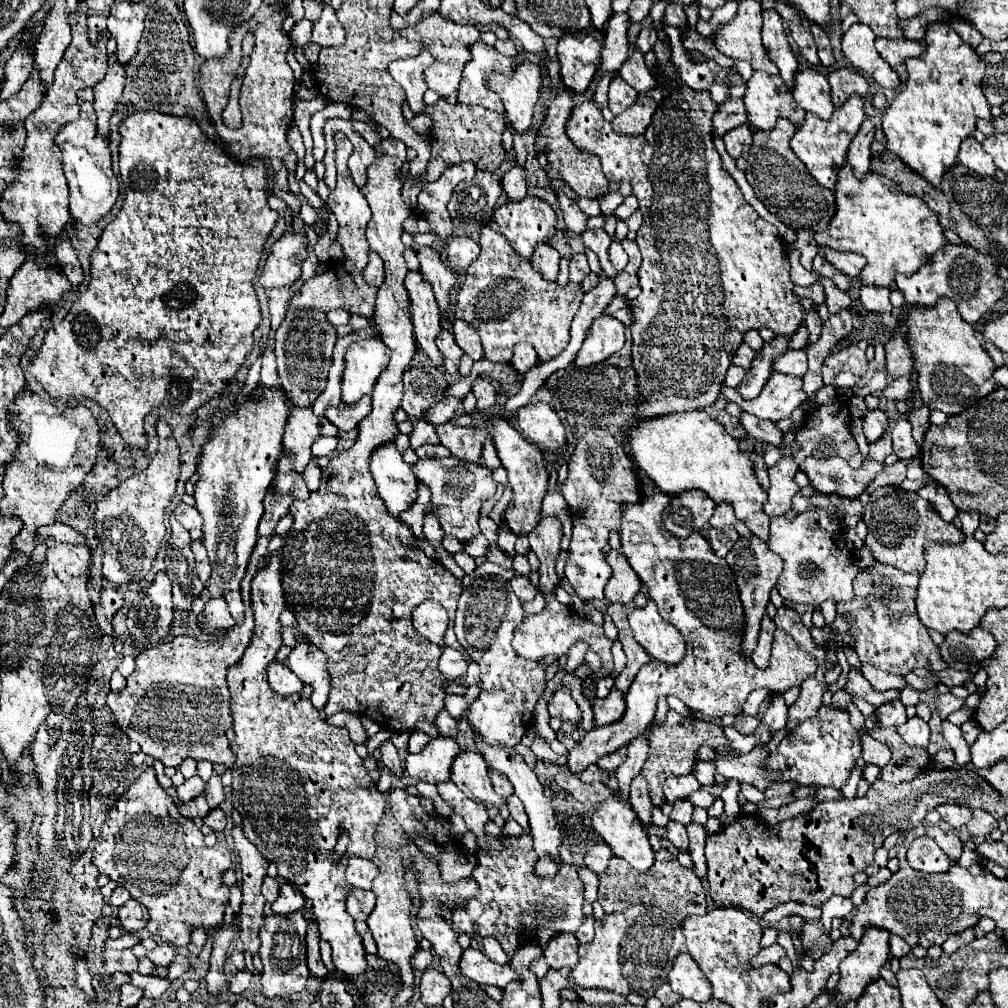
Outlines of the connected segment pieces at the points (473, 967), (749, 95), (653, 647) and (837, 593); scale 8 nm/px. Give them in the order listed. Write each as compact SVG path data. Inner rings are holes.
M466 948L460 960L460 970L476 980L478 984L490 984L496 988L504 988L508 982L520 982L520 974L516 974L508 964L496 964L492 962L484 952Z
M754 72L750 78L744 104L750 124L760 130L772 130L780 118L800 126L806 116L806 112L796 106L792 94L784 86L784 80L780 76L768 76L762 72Z
M652 600L644 608L636 608L630 616L630 628L634 630L634 640L654 658L664 664L678 664L686 652L684 636L658 614Z
M818 494L816 500L822 506L820 510L802 512L794 520L788 520L786 516L778 516L778 518L772 518L770 522L768 548L776 552L784 562L784 570L778 578L776 590L782 598L798 604L820 606L824 600L846 602L854 598L852 582L858 574L858 566L852 550L844 540L844 534L842 534L844 524L840 520L832 520L826 508L842 510L842 516L856 516L862 512L862 504L858 500L840 498L838 506L830 506L824 494Z

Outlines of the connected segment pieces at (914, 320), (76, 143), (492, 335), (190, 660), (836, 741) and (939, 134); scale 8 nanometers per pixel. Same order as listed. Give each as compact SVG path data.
M940 298L934 308L906 308L904 322L908 324L908 342L914 354L914 374L920 398L928 408L936 408L948 416L960 414L968 406L972 406L976 400L988 396L992 390L996 390L998 382L992 378L992 372L998 368L994 360L988 356L988 352L982 348L982 342L976 338L974 328L964 322L956 310L956 304L950 298Z
M92 88L80 90L78 92L80 118L66 124L54 140L62 152L62 170L70 186L70 214L78 218L82 224L92 224L98 218L106 216L118 198L118 180L112 172L112 156L110 156L110 146L108 146L110 142L106 136L98 134L93 103Z
M490 226L482 228L480 248L478 258L466 270L466 282L458 292L454 304L456 318L462 318L476 328L486 358L492 362L510 362L512 348L520 340L530 342L542 362L558 356L568 346L570 324L584 296L582 286L572 282L558 286L558 282L542 278L542 274L534 270L532 260L520 258L508 240L490 230Z
M260 537L251 554L245 577L241 582L240 593L245 603L245 619L240 625L226 630L216 642L202 642L192 636L176 636L170 642L158 644L154 648L144 650L138 658L138 670L128 676L128 684L120 692L110 692L108 694L108 706L116 716L116 722L120 728L140 744L140 750L154 760L164 762L164 766L174 766L178 768L182 760L194 758L194 760L208 760L214 764L222 764L228 770L234 768L236 764L236 754L230 748L230 742L224 734L232 726L232 714L230 714L230 692L226 686L226 670L239 662L242 657L248 640L252 638L254 630L254 617L251 609L251 581L256 574L259 560L267 554L270 540Z
M820 706L814 718L802 722L788 734L774 752L764 760L768 772L776 770L780 776L772 782L794 782L796 786L832 786L842 788L854 768L854 762L860 758L860 734L852 728L848 710L836 706Z
M934 22L924 36L928 48L918 58L904 60L908 82L894 98L882 118L886 148L894 152L912 172L938 186L944 172L954 166L964 138L976 130L976 120L992 120L986 96L982 94L984 62L948 24Z

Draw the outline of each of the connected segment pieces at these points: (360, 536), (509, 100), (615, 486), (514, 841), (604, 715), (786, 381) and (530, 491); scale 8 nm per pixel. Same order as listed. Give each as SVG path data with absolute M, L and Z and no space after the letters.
M390 137L384 139L374 150L376 162L368 168L368 182L362 194L366 196L372 208L372 220L368 222L366 238L372 250L384 260L386 268L386 280L378 288L374 324L380 340L390 348L392 354L384 374L380 374L374 386L372 412L360 422L354 446L328 462L318 492L312 492L306 500L296 500L290 506L290 512L294 514L294 524L286 534L286 544L280 556L284 562L282 582L288 610L294 612L298 626L306 634L306 638L328 656L332 688L324 712L328 716L342 710L356 712L360 716L372 718L384 730L412 732L414 724L420 720L434 724L436 714L444 708L446 696L442 688L444 676L438 670L442 646L436 646L418 634L418 630L412 626L412 610L424 600L436 600L448 610L448 616L452 618L462 592L462 584L458 578L452 576L450 570L426 558L424 552L416 548L416 538L410 526L388 514L382 498L376 494L372 472L368 470L372 450L376 450L376 446L394 442L398 434L398 422L394 420L394 414L402 402L402 374L416 352L414 326L408 314L408 290L404 288L408 268L404 262L404 244L400 240L402 224L410 216L410 208L402 200L402 182L398 180L400 166L406 162L406 145Z
M530 60L516 66L514 76L510 78L502 74L492 74L492 78L486 78L486 86L502 98L508 122L518 134L524 134L532 124L534 104L540 98L540 84L540 66Z
M602 428L588 430L574 448L574 454L570 458L568 480L560 486L560 492L564 494L570 506L572 526L574 526L566 560L566 578L580 600L584 602L602 600L604 586L612 572L604 556L604 546L608 544L608 532L616 530L622 520L620 506L628 502L636 504L642 498L634 464L622 450L620 438L618 436L612 438L612 434Z
M448 780L438 784L440 796L460 814L466 822L467 829L474 832L477 838L476 868L472 876L478 882L480 892L466 900L462 908L456 908L452 914L452 924L460 932L468 936L494 936L508 958L512 958L512 950L520 944L520 930L528 930L528 934L536 934L540 938L540 946L564 932L576 932L584 922L582 900L584 900L584 884L578 876L576 866L566 864L558 858L558 872L552 878L536 878L532 874L532 866L536 866L536 852L532 850L532 836L522 834L520 837L505 837L490 841L484 832L484 824L488 822L488 814L484 806L472 802L468 796Z
M614 688L606 700L596 698L592 708L594 708L594 724L606 726L606 724L618 722L624 716L626 702L624 702L624 696L620 696L620 692L616 692L616 688Z
M772 372L772 378L768 378L764 390L754 400L740 398L740 394L734 388L728 386L722 388L724 396L730 402L736 402L744 412L750 412L762 420L770 420L774 424L788 418L808 398L806 392L802 390L802 378L780 372Z
M502 418L492 420L492 438L494 438L494 446L498 450L498 458L500 458L502 466L506 468L508 480L514 490L512 502L508 504L508 508L504 512L504 522L516 536L526 536L528 532L532 532L536 528L536 522L540 520L540 508L542 508L542 500L544 500L544 494L548 488L548 472L546 472L546 466L542 460L542 452L538 450L538 446L532 446L528 440L524 440Z

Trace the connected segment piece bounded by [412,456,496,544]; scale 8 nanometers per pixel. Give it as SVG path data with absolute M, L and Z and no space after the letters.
M424 458L412 466L416 478L428 484L432 492L432 506L436 506L436 516L444 534L456 536L462 544L472 542L478 536L478 516L484 500L496 494L496 482L492 480L492 470L486 464L464 462L460 458Z

